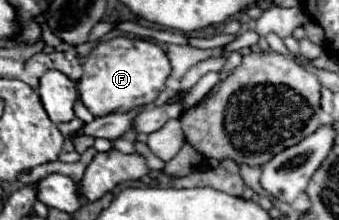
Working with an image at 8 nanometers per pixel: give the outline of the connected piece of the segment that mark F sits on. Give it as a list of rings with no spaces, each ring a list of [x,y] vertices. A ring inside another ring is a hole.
[[[114,37],[92,49],[84,61],[84,75],[78,81],[80,101],[94,117],[108,113],[126,113],[142,105],[150,105],[164,91],[170,75],[170,61],[164,49],[140,37]]]

